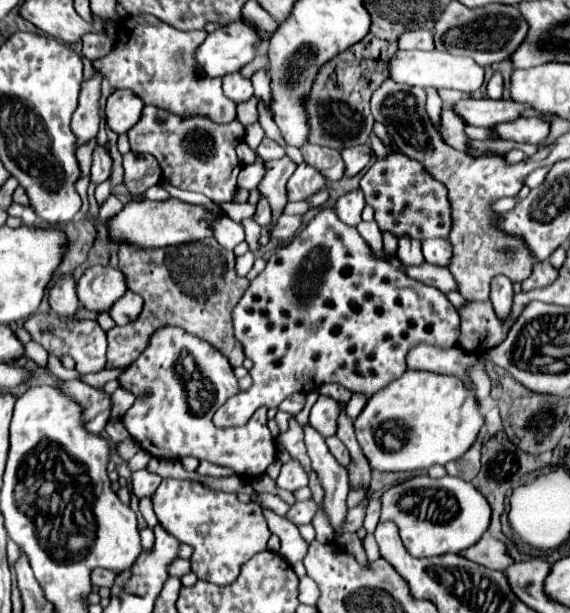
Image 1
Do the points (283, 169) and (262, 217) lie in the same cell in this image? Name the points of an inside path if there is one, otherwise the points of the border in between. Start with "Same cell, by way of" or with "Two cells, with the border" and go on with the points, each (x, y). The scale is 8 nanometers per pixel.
Two cells, with the border (260, 194), (263, 194), (269, 200), (272, 209), (271, 224), (265, 230)

